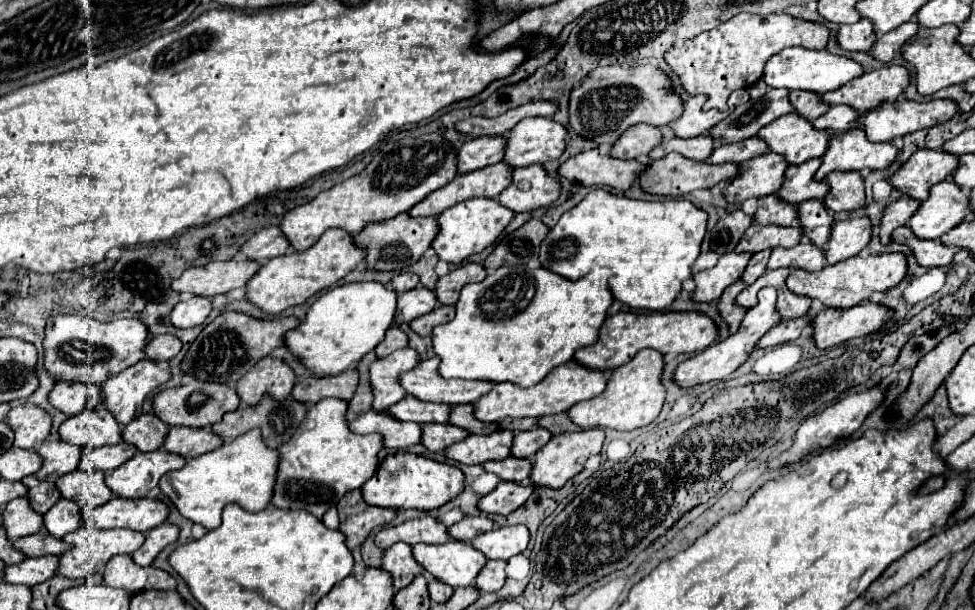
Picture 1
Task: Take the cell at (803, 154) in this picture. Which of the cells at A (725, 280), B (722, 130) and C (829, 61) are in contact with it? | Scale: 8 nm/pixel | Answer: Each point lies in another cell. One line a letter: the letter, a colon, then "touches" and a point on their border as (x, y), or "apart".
A: apart
B: touches (773, 120)
C: apart

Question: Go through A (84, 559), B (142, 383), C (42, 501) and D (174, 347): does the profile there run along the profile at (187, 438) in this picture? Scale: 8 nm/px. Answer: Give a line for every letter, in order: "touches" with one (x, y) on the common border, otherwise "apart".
A: apart
B: apart
C: apart
D: apart

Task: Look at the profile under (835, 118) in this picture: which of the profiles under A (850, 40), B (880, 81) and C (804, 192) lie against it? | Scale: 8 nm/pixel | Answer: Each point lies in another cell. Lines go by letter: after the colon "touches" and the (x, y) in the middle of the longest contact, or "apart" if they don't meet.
A: apart
B: touches (848, 106)
C: apart

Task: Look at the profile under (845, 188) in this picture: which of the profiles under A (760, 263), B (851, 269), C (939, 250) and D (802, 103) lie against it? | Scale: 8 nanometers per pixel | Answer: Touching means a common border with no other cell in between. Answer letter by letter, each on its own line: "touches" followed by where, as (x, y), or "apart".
A: apart
B: apart
C: apart
D: apart

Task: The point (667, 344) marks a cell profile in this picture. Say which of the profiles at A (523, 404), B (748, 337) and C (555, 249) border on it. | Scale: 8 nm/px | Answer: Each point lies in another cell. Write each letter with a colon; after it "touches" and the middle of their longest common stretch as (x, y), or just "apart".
A: touches (588, 367)
B: touches (704, 349)
C: touches (649, 310)

